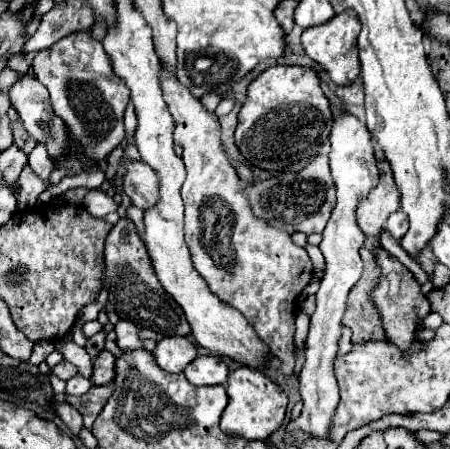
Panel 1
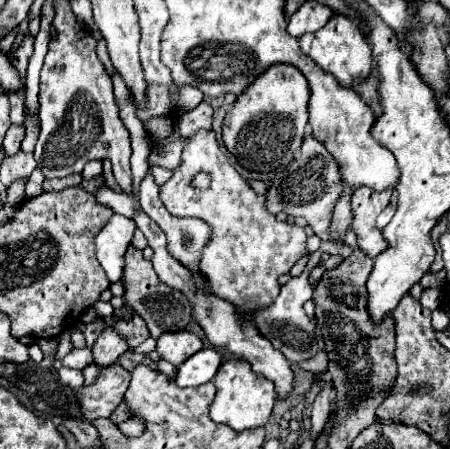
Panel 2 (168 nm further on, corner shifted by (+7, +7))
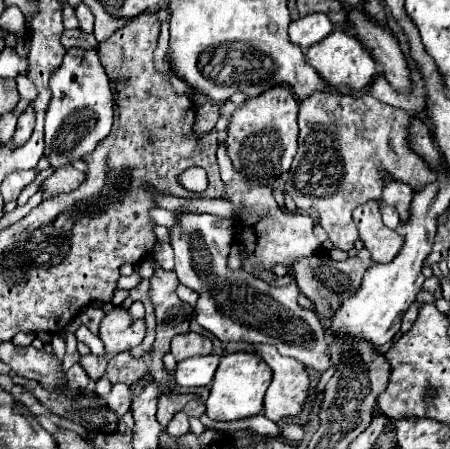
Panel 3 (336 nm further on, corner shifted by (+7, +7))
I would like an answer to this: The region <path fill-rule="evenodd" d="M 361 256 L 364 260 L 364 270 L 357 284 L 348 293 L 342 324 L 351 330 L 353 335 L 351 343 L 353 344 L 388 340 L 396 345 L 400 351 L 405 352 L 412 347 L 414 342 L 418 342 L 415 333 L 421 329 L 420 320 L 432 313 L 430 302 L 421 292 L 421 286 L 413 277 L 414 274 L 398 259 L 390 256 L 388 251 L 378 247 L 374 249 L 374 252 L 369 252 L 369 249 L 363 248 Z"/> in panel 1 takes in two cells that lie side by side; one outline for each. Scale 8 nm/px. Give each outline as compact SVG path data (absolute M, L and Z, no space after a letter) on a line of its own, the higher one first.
M381 247L374 249L374 256L376 256L376 263L382 269L382 274L378 287L375 287L372 293L373 301L381 314L387 340L396 345L400 351L405 352L414 342L418 342L415 333L421 329L420 320L432 313L430 302L421 292L421 286L413 277L414 274L403 263L390 256L388 251Z
M363 248L364 270L357 284L348 293L342 324L352 333L351 343L387 341L381 314L373 301L372 293L378 287L382 269L376 263L374 252Z

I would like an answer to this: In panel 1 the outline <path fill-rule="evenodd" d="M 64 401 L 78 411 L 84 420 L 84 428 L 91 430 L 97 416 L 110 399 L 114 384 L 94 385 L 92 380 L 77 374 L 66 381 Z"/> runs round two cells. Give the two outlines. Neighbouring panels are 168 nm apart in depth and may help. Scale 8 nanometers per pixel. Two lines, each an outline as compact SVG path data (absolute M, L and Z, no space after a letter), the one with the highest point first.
M77 374L71 379L66 381L66 389L65 389L65 396L80 396L84 395L89 391L90 387L92 387L92 380L83 377L83 375Z
M92 384L92 387L84 395L65 396L64 401L69 403L83 416L84 428L91 430L95 420L97 420L97 416L105 407L114 389L114 384L100 386Z

